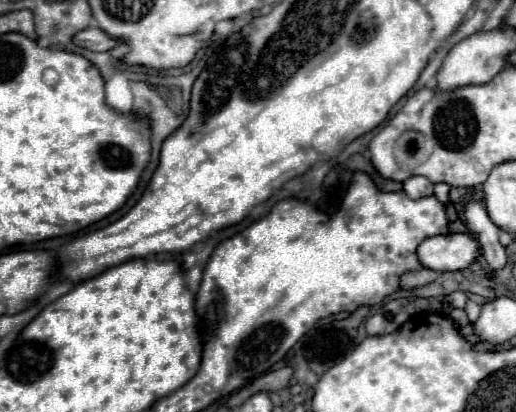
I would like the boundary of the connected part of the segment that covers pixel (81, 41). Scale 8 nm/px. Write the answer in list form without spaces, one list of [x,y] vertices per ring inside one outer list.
[[[87,27],[87,29],[79,31],[79,33],[73,37],[73,43],[75,43],[77,47],[89,49],[89,51],[109,51],[109,49],[117,47],[121,41],[111,39],[111,37],[105,35],[99,27]]]

